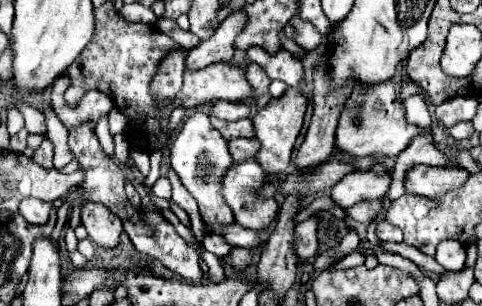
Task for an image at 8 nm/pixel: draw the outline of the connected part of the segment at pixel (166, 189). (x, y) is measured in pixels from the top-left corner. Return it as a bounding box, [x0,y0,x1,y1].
[153,177,171,199]

